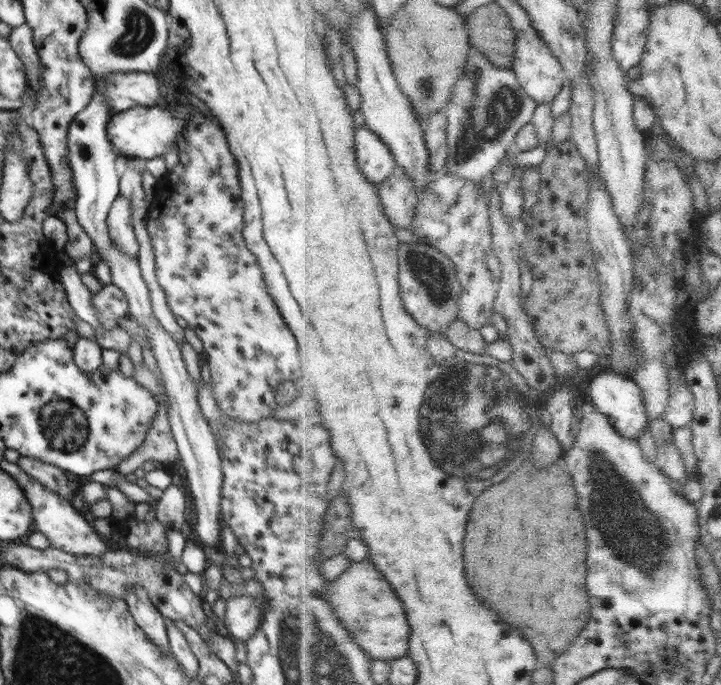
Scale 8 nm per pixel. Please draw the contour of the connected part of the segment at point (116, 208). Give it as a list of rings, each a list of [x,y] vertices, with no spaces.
[[[119,194],[108,212],[108,233],[118,249],[122,249],[126,255],[139,258],[139,244],[132,222],[132,203],[128,197]]]

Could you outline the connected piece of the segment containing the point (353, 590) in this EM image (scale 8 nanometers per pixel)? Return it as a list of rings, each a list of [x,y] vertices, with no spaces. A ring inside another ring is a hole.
[[[373,558],[362,562],[354,561],[341,576],[333,577],[328,599],[338,610],[338,616],[344,620],[348,630],[352,630],[352,634],[356,636],[356,641],[372,657],[392,662],[410,655],[412,625],[408,620],[406,604]]]

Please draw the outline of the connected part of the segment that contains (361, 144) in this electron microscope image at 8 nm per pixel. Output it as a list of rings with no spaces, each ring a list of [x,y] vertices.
[[[370,125],[358,126],[357,130],[360,167],[372,182],[380,185],[397,171],[399,160],[392,147]]]

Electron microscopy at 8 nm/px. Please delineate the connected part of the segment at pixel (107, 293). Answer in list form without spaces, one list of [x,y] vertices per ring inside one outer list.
[[[112,283],[104,285],[100,291],[92,294],[92,304],[94,308],[98,308],[96,312],[98,312],[100,324],[106,328],[108,334],[115,333],[117,330],[118,318],[129,314],[126,294]]]

